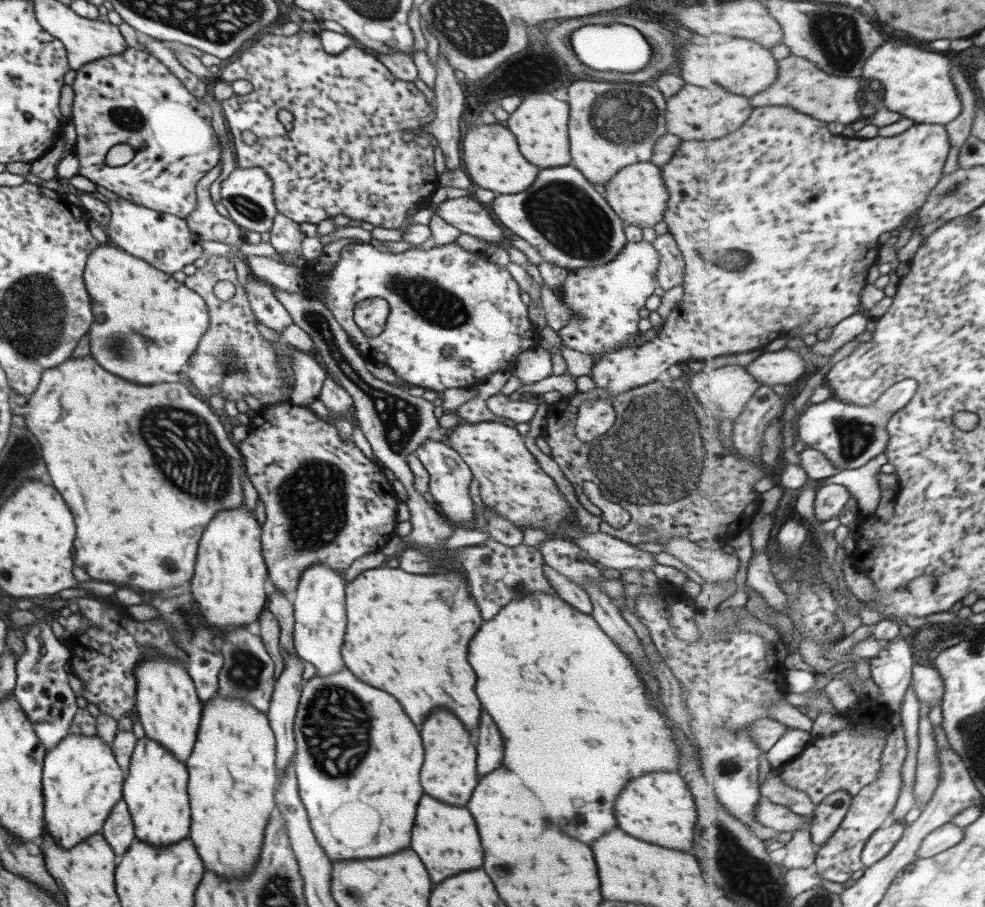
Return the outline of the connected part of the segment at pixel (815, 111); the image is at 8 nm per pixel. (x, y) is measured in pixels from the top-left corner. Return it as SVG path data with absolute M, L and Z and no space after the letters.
M791 54L779 60L779 78L773 86L767 88L767 92L761 92L761 96L753 96L753 106L767 108L767 106L793 106L801 108L801 112L809 112L811 116L817 116L825 122L841 122L851 124L859 120L861 108L865 104L866 94L861 90L863 78L841 78L831 76L821 70L817 64L801 56Z

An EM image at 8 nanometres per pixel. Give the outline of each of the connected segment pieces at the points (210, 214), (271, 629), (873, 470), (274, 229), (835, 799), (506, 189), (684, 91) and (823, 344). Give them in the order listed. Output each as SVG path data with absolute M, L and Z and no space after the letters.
M221 161L197 181L195 185L197 205L184 219L187 228L201 240L228 244L236 252L240 244L245 241L244 237L239 235L239 228L231 219L215 211L209 194L209 186L218 177L220 170Z
M264 608L259 616L255 625L256 632L263 642L265 652L270 656L275 666L273 671L273 680L279 676L279 672L283 670L284 662L279 650L279 633L280 626L275 620L275 617Z
M879 454L877 459L871 460L866 466L859 469L844 470L836 476L821 480L821 487L828 485L842 485L852 492L857 500L859 518L871 520L875 517L875 510L881 502L881 486L879 486L879 474L881 466L889 462L886 454Z
M275 214L269 230L269 244L275 252L291 258L299 254L303 234L299 230L299 223L285 218L282 214Z
M837 791L817 806L811 824L812 841L817 846L823 846L839 829L843 819L852 806L853 797L849 791Z
M482 124L468 129L461 140L461 160L465 164L466 176L471 182L475 182L479 188L491 190L495 195L517 194L525 190L540 170L519 154L513 134L497 124Z
M685 84L671 100L667 100L667 112L665 112L665 122L667 122L666 132L669 134L675 134L682 141L691 140L707 140L707 138L719 139L727 134L737 132L751 116L753 112L753 106L751 106L751 100L745 98L745 96L739 96L739 94L733 94L733 92L727 92L723 86L717 86L717 88L699 88L699 86L691 86L691 84Z
M865 311L855 313L848 319L842 320L834 327L833 334L827 340L817 340L811 346L811 351L817 355L833 355L841 346L855 340L859 334L867 330L867 324L872 320Z

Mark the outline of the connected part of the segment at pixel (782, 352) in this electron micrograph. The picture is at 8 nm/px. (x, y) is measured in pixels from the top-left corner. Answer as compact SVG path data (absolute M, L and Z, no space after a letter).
M783 348L765 352L746 368L761 384L773 386L787 385L803 378L807 374L807 366L809 362L803 355L795 349Z

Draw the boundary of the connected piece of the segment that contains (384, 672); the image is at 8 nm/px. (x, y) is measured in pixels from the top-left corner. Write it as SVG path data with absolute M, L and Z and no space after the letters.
M377 567L363 570L355 577L352 582L344 584L346 626L340 657L345 668L357 676L357 680L397 698L399 706L415 726L419 726L435 708L443 708L455 714L463 728L471 732L479 722L481 710L473 692L475 676L465 660L465 652L467 642L481 626L482 618L469 592L465 571L439 570L433 575L415 576L401 570Z

